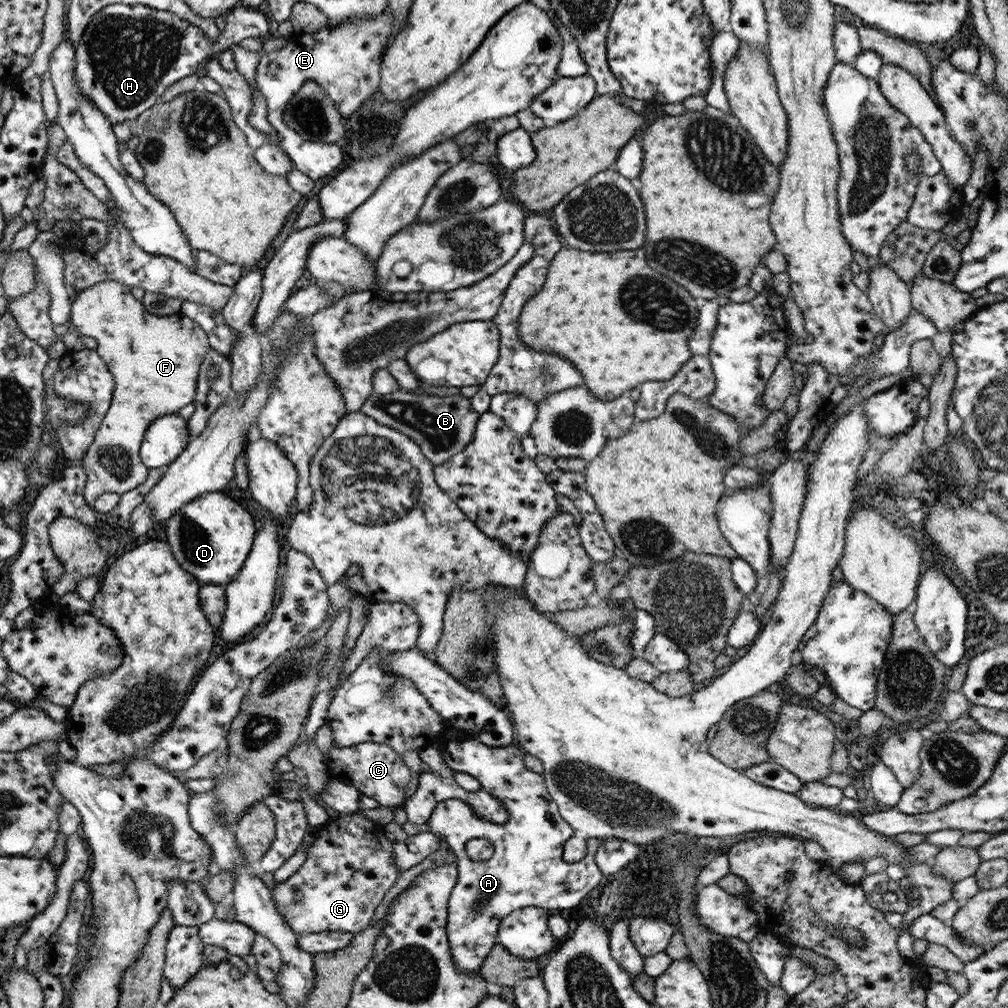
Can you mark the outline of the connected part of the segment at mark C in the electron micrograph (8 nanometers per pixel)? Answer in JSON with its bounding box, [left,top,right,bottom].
[324,742,412,807]

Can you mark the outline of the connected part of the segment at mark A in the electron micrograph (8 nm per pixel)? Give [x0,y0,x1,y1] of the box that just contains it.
[426,738,603,973]

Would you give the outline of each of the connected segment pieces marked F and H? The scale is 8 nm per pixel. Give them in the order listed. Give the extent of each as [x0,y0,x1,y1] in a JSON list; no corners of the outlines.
[[71,281,210,508],[74,4,269,124]]

